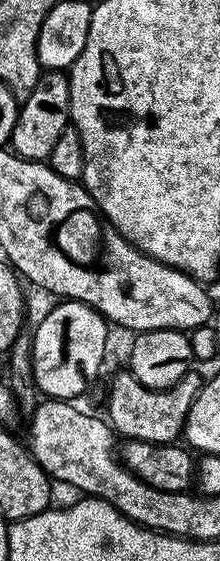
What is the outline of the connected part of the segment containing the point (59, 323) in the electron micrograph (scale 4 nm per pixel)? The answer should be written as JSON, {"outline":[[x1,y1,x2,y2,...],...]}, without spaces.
{"outline":[[78,299,58,304,33,327,32,377,48,399,78,400,78,395,94,381,107,355,109,324,99,312]]}

